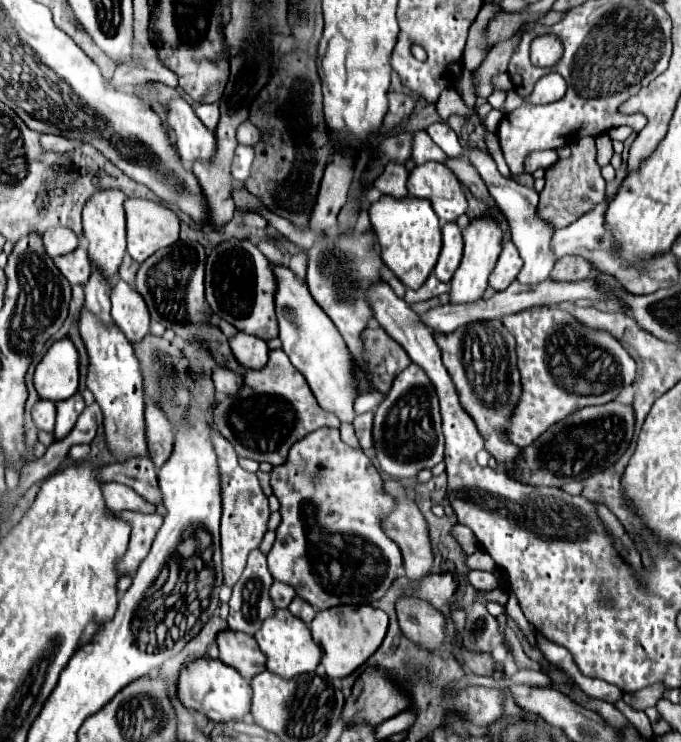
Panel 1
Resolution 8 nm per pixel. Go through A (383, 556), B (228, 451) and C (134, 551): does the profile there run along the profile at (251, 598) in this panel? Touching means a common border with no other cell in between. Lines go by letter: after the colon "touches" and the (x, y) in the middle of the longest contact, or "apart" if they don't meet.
A: touches (269, 569)
B: touches (245, 566)
C: apart

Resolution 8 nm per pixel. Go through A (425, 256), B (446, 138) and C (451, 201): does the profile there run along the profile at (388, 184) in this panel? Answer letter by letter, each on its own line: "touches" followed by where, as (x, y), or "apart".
A: touches (395, 196)
B: apart
C: touches (406, 183)

